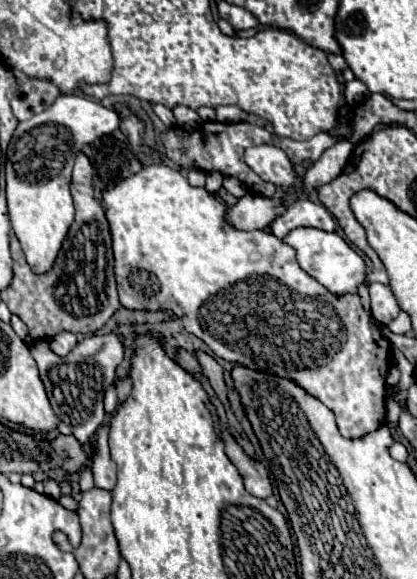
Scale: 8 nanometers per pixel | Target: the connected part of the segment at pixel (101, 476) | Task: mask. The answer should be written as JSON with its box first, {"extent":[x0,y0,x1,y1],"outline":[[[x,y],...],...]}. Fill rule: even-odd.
{"extent":[92,426,116,490],"outline":[[[102,426],[98,430],[98,446],[100,452],[92,460],[94,486],[102,490],[112,490],[116,486],[116,464],[108,456],[108,426]]]}

